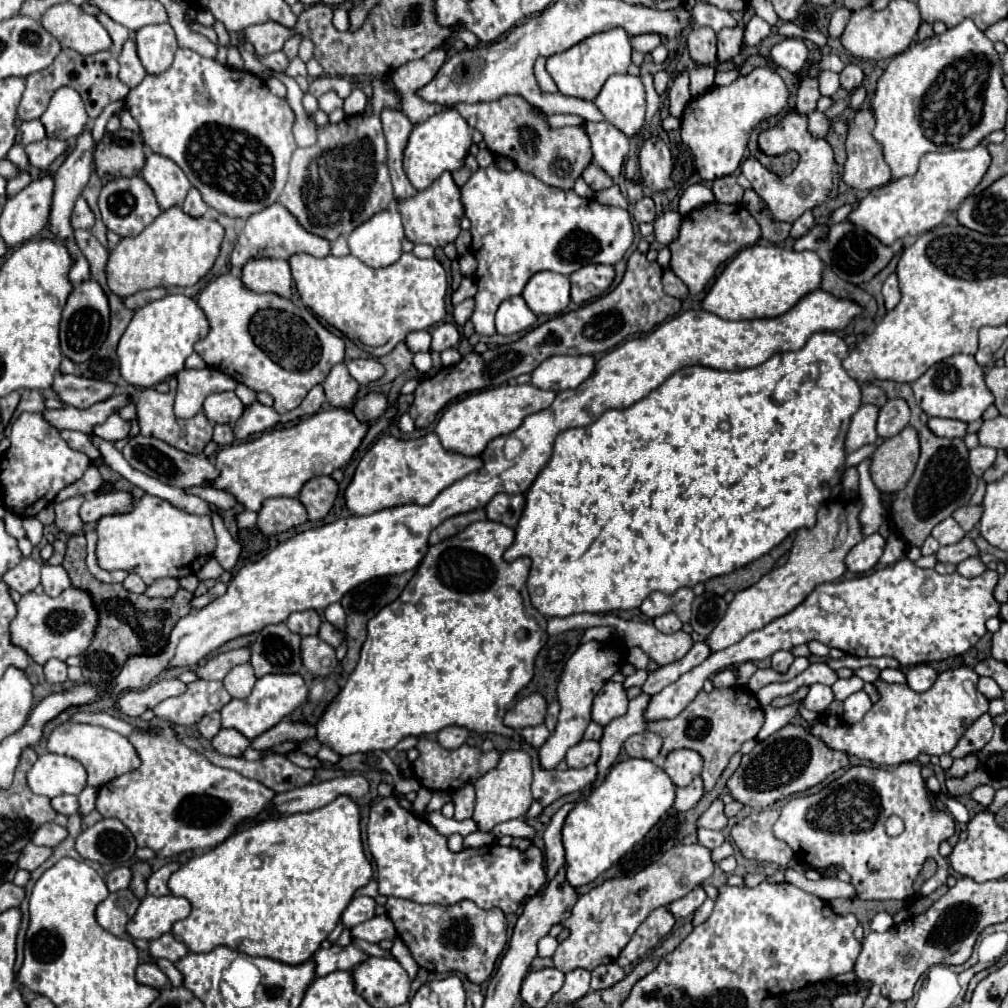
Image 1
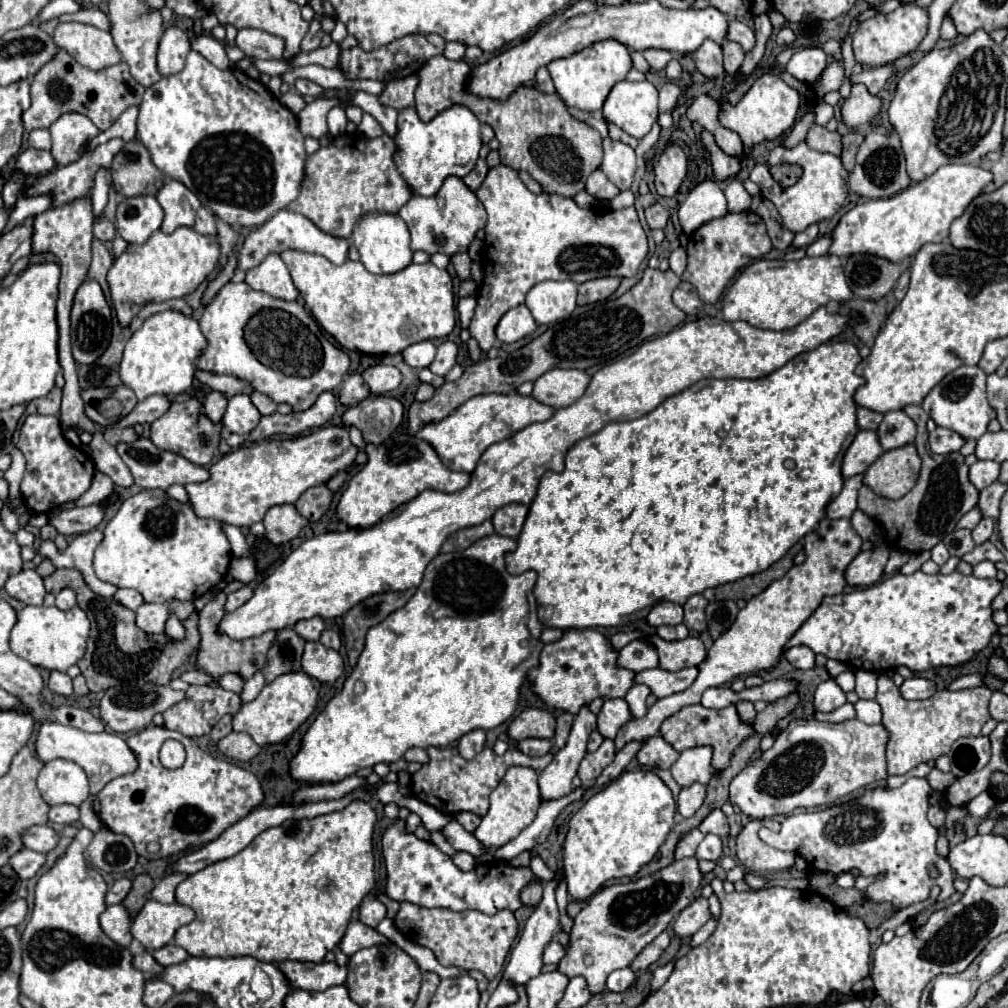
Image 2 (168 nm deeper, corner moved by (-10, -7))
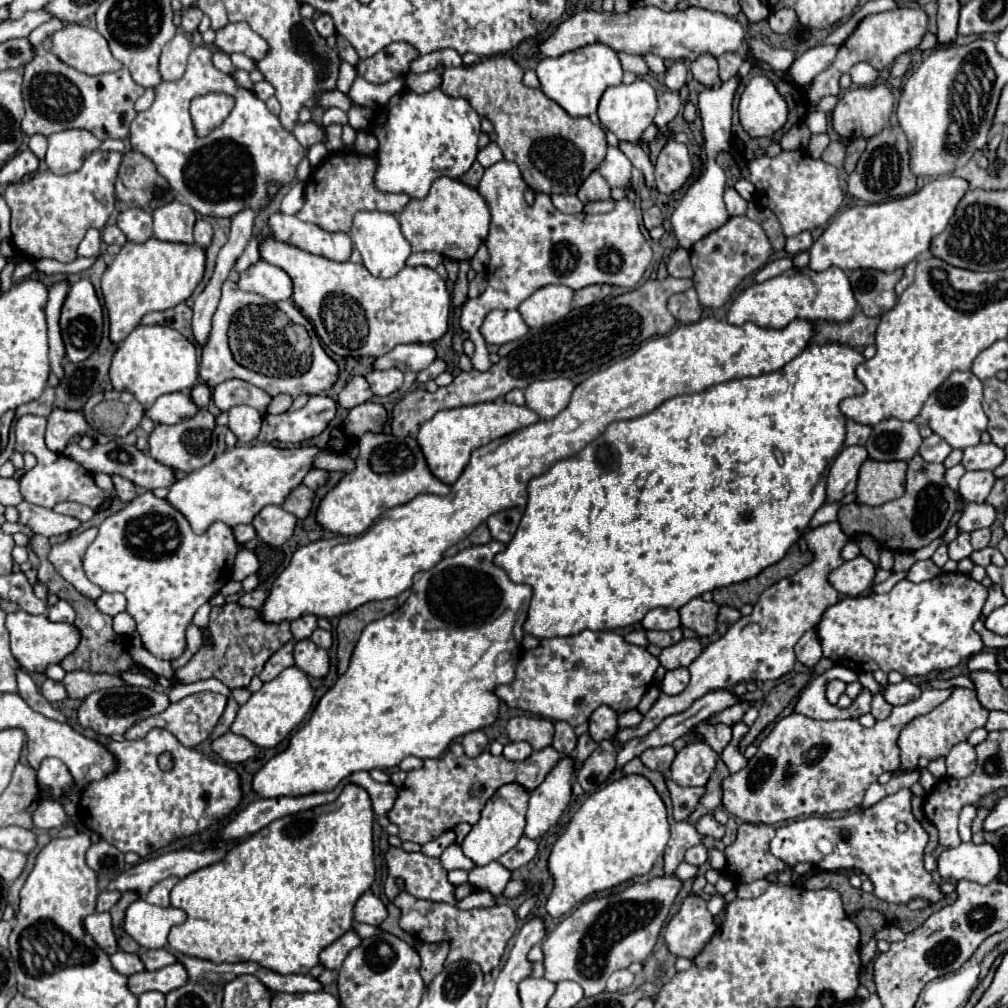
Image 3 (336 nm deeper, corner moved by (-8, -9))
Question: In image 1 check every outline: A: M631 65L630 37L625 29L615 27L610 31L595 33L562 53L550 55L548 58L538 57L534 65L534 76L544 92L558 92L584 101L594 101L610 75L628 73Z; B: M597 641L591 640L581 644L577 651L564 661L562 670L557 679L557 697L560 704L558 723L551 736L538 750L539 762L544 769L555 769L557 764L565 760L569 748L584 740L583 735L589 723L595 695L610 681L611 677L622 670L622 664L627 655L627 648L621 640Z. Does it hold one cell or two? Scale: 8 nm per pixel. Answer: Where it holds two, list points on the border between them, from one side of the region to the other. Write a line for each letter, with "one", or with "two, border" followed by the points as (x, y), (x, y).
A: two, border (547, 58), (545, 68), (558, 91)
B: one

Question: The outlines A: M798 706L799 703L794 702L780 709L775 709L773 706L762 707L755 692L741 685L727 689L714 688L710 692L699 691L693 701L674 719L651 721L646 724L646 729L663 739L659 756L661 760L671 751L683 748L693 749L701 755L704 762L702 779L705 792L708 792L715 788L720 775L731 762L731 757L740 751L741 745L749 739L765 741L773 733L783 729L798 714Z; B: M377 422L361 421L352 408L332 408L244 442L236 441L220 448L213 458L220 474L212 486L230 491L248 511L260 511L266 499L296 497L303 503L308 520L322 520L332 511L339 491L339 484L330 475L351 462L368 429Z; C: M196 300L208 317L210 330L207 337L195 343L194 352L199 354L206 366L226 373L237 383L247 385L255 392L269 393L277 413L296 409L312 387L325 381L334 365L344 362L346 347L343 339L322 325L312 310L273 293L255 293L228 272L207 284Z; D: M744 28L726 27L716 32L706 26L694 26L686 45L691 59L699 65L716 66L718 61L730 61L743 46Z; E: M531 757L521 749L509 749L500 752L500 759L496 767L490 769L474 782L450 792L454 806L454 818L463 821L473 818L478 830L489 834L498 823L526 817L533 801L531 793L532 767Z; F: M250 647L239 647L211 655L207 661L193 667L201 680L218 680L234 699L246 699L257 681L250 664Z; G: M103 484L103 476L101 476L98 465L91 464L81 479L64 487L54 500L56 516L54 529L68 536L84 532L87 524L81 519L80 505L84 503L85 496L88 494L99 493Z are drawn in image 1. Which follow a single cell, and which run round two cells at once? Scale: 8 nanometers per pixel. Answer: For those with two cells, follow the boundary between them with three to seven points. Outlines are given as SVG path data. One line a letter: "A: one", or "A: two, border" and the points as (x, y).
A: two, border (764, 707), (762, 709), (764, 720), (756, 734), (756, 738)
B: two, border (329, 476), (327, 474), (313, 476), (298, 491), (298, 497)
C: one
D: two, border (717, 32), (716, 58), (718, 60)
E: two, border (472, 782), (475, 794), (472, 817)
F: two, border (249, 662), (237, 664), (222, 680)
G: two, border (84, 496), (76, 494), (64, 500), (54, 502)

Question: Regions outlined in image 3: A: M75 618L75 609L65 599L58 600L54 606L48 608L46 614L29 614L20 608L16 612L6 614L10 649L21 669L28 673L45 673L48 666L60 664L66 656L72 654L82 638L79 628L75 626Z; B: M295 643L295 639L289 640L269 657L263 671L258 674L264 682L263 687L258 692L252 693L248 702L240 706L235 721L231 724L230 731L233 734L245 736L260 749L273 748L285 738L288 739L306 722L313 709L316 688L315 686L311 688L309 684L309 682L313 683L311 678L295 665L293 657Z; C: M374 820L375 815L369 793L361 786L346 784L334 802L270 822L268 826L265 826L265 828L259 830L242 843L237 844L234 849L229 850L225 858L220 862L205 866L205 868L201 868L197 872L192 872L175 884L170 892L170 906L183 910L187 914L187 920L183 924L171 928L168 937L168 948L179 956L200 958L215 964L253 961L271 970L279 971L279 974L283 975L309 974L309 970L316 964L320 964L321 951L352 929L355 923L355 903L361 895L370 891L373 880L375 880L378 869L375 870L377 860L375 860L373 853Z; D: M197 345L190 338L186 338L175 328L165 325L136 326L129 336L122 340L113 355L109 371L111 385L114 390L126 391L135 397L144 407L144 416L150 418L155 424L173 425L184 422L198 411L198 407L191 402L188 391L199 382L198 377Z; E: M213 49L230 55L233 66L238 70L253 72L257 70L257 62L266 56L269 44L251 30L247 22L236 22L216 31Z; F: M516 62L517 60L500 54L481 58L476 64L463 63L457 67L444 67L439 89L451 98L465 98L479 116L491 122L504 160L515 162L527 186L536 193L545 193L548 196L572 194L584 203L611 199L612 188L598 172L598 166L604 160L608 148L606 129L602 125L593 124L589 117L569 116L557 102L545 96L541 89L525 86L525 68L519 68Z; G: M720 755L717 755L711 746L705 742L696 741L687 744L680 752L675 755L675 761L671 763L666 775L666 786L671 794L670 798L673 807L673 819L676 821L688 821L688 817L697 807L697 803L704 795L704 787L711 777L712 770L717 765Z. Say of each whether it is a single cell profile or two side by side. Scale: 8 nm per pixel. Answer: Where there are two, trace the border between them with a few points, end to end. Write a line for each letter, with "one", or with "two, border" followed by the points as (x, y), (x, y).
A: two, border (46, 614), (53, 621), (73, 623)
B: two, border (294, 665), (286, 667), (273, 679), (264, 683)
C: one
D: two, border (187, 393), (182, 391), (165, 393), (144, 408)
E: two, border (230, 55), (233, 52), (244, 53), (256, 63)
F: two, border (597, 169), (582, 182), (576, 191), (576, 195)
G: two, border (666, 776), (680, 785), (703, 787)

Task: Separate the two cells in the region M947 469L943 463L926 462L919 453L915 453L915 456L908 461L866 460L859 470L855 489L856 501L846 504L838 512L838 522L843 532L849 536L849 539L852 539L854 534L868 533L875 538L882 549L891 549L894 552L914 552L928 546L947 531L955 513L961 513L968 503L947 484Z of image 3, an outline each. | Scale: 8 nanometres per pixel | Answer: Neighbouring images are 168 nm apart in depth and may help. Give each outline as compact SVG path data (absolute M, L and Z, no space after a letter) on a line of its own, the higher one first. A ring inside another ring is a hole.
M919 453L907 461L905 494L897 500L886 502L882 506L869 506L853 501L840 508L838 522L843 532L852 539L861 532L875 538L882 549L894 552L914 552L928 546L947 531L955 513L961 513L967 506L958 492L947 484L947 467L943 463L926 462Z
M868 459L863 462L855 489L856 501L882 506L905 494L907 461Z

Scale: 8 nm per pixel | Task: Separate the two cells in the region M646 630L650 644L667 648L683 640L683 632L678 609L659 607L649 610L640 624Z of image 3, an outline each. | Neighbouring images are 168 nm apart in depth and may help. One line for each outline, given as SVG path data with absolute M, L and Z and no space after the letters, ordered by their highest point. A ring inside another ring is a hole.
M659 607L649 610L640 624L646 631L669 631L681 627L678 609Z
M682 627L669 631L646 631L646 635L650 644L654 644L661 649L680 642L684 638Z

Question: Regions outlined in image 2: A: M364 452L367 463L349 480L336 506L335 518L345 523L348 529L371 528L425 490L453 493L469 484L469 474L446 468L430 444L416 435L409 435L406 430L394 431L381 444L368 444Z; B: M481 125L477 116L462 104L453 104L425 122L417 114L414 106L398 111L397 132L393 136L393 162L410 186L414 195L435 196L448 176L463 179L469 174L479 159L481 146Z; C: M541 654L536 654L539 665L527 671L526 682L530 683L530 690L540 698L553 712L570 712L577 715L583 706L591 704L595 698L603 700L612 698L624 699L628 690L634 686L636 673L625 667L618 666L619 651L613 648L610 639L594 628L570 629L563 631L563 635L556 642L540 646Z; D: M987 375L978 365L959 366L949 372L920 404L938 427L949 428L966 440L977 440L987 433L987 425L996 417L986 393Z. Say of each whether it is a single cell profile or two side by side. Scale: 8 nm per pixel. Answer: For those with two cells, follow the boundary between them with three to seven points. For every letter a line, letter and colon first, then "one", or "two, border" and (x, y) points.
A: one
B: one
C: one
D: one

